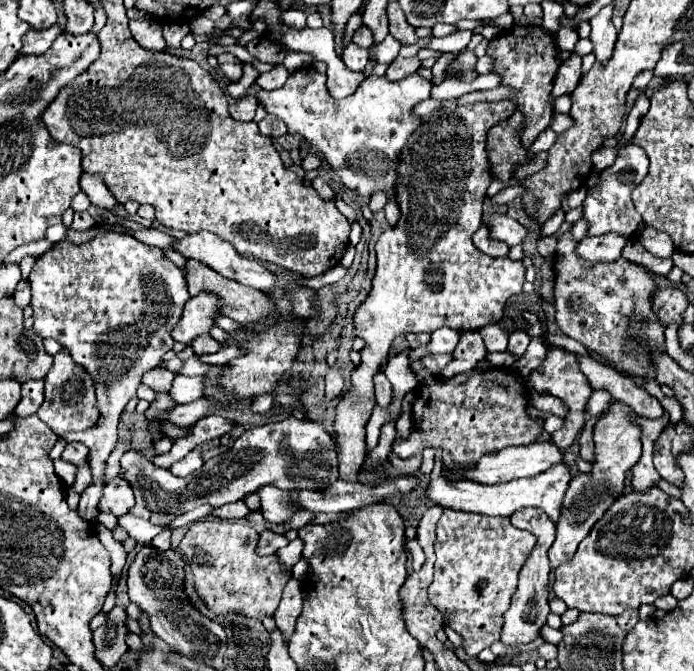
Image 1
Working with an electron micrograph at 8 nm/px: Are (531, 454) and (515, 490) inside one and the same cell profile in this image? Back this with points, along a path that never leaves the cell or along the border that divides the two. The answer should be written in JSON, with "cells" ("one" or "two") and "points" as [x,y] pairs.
{"cells":"two","points":[[462,480],[472,480],[483,484],[509,483],[514,479],[541,475],[544,471],[549,471],[550,467],[565,464]]}

